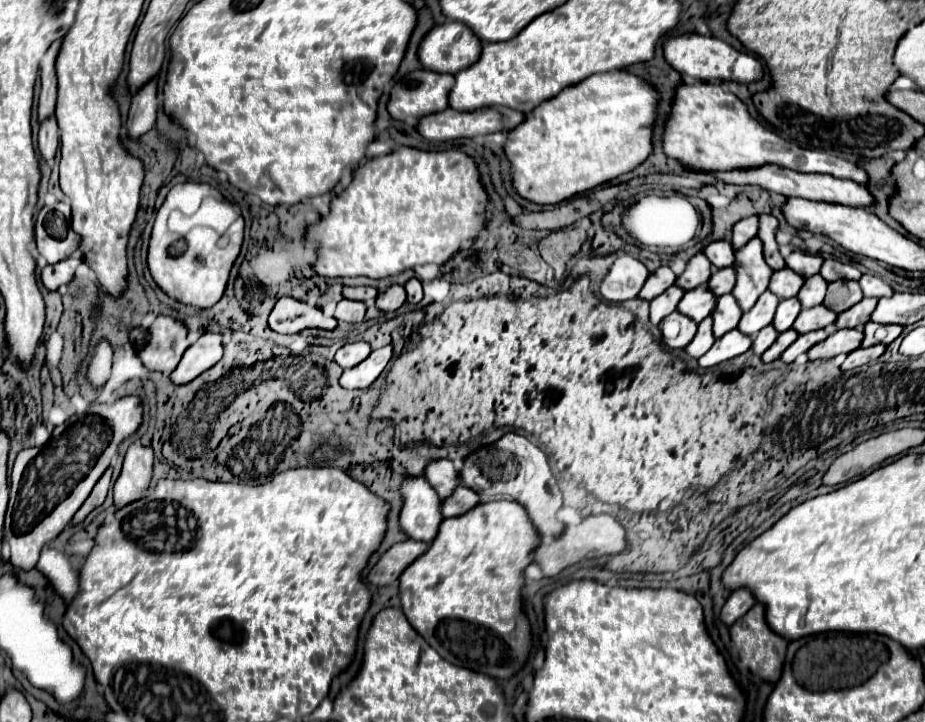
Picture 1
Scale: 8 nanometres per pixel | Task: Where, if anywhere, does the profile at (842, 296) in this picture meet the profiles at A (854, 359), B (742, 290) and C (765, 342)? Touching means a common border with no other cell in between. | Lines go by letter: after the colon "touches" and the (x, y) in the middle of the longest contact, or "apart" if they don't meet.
A: apart
B: apart
C: apart

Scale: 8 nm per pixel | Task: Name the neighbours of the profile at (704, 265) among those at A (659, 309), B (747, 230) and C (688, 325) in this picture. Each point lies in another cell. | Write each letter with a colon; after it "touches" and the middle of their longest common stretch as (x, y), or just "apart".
A: touches (681, 287)
B: apart
C: apart

